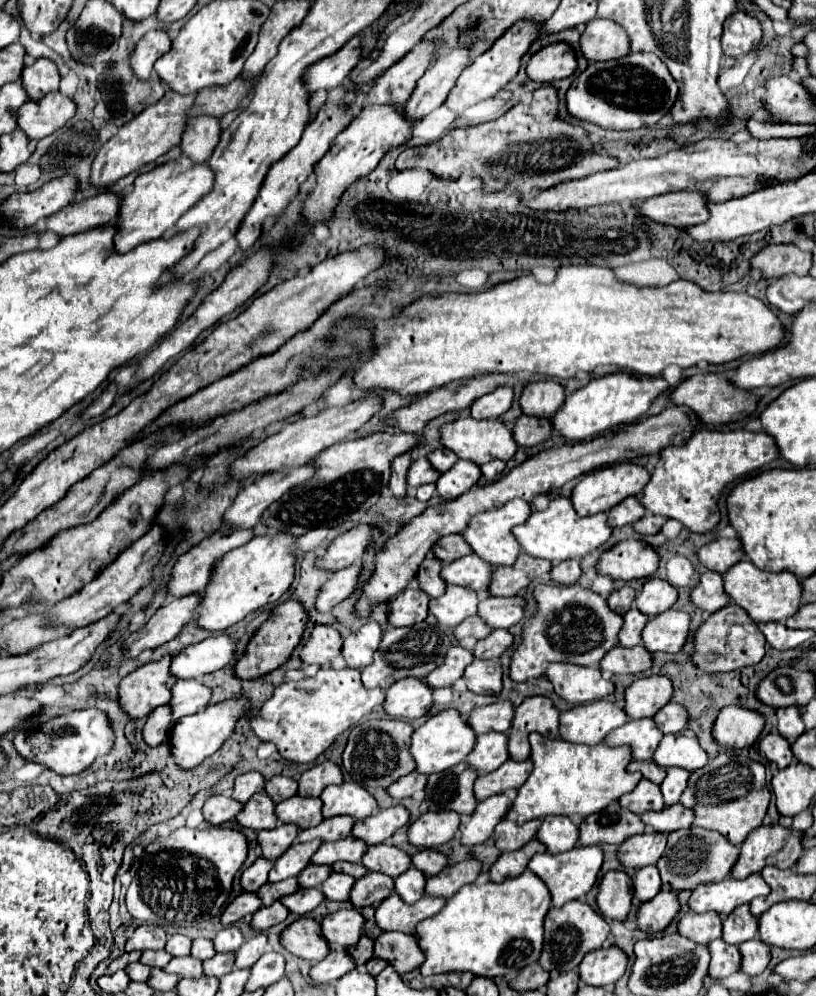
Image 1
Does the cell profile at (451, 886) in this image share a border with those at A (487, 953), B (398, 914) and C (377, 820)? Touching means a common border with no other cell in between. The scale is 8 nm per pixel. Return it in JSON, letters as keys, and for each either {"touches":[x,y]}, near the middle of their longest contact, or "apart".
{"A":{"touches":[459,889]},"B":{"touches":[436,896]},"C":"apart"}

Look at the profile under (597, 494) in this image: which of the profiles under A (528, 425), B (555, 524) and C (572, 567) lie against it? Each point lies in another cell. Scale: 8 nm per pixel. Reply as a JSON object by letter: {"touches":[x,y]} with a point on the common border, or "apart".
{"A":"apart","B":{"touches":[580,514]},"C":"apart"}

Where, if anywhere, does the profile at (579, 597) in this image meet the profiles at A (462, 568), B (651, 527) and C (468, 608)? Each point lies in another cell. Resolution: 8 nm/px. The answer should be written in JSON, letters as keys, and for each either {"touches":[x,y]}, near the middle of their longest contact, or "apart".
{"A":"apart","B":"apart","C":"apart"}

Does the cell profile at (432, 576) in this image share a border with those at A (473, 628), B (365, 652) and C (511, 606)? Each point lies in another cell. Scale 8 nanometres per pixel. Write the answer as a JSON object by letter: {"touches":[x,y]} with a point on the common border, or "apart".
{"A":"apart","B":"apart","C":"apart"}

